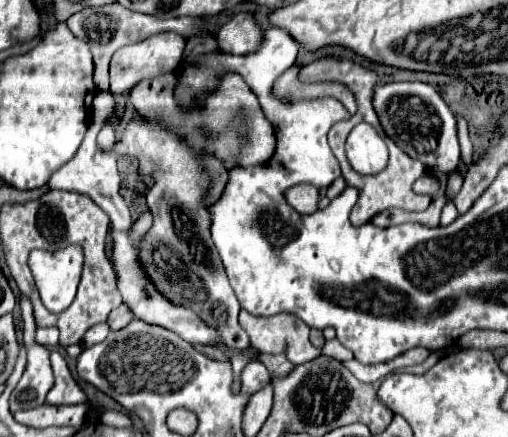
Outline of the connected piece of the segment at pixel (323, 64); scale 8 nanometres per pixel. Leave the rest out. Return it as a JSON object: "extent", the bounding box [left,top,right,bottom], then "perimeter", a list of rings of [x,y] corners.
{"extent":[301,58,385,136],"perimeter":[[[321,58],[321,60],[313,60],[301,70],[301,80],[307,80],[307,82],[339,80],[347,84],[355,92],[357,104],[359,104],[359,110],[353,116],[353,122],[365,120],[367,124],[373,124],[381,136],[385,136],[385,130],[381,128],[381,122],[373,108],[373,90],[377,84],[377,72],[365,66],[359,66],[351,60]]]}

